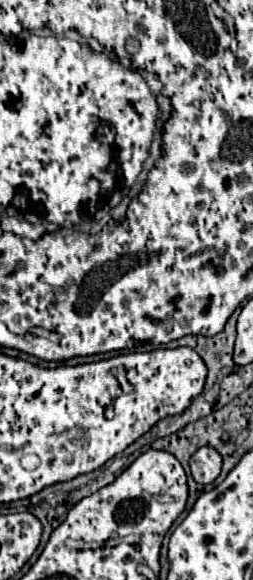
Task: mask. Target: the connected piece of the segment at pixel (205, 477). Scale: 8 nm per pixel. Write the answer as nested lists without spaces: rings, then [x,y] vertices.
[[[201,447],[191,455],[189,467],[197,483],[213,483],[221,473],[221,455],[213,447]]]

